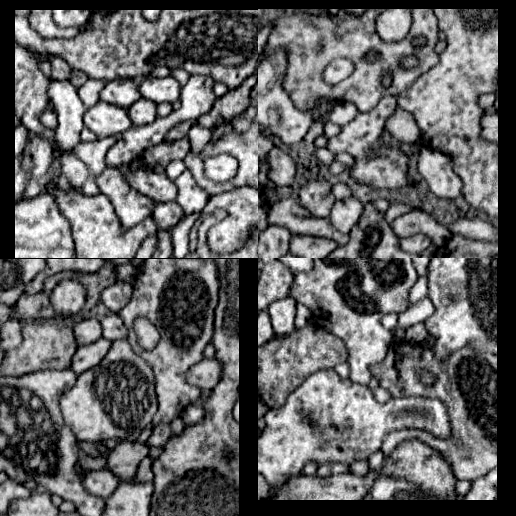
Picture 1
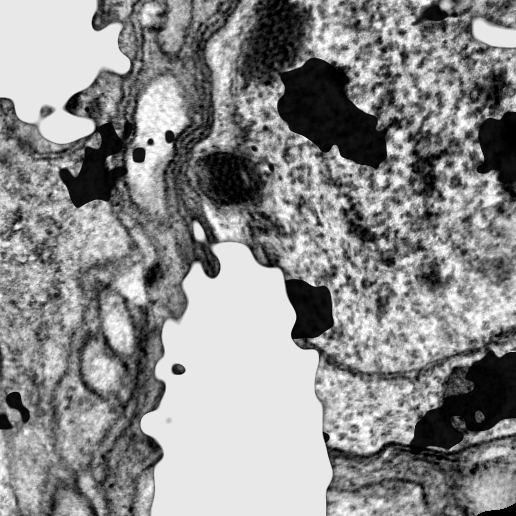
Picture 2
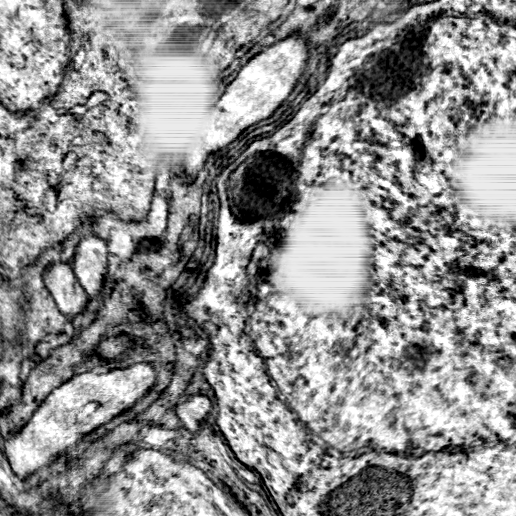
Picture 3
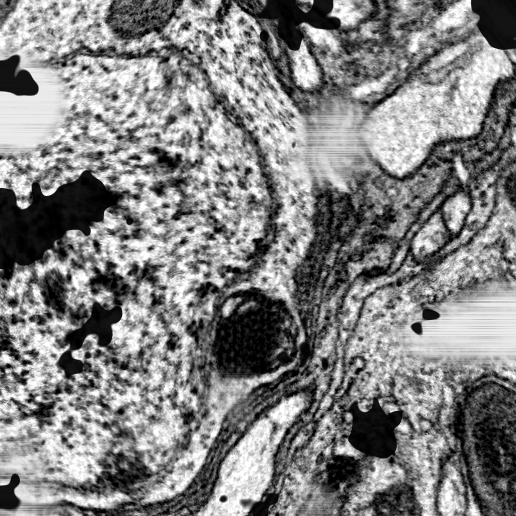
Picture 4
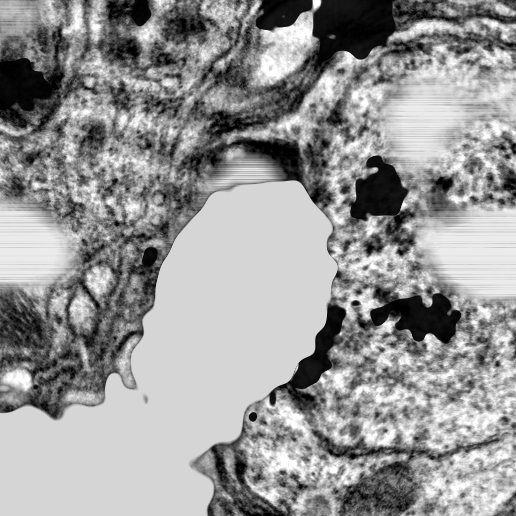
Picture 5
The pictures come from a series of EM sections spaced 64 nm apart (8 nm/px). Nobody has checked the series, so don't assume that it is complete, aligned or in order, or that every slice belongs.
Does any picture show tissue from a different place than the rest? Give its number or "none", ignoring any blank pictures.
1

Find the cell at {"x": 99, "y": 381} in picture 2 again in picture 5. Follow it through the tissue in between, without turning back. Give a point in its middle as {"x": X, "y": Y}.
{"x": 83, "y": 312}

